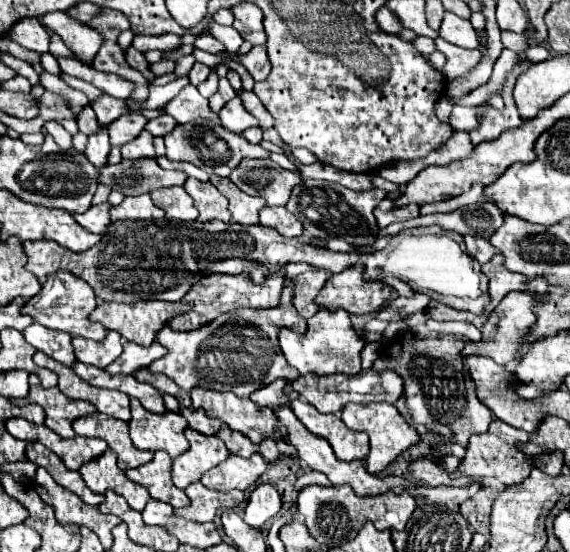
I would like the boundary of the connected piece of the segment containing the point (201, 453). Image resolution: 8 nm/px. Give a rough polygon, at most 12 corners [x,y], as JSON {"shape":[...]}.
{"shape":[[186,428],[172,462],[182,490],[230,456],[218,436]]}

